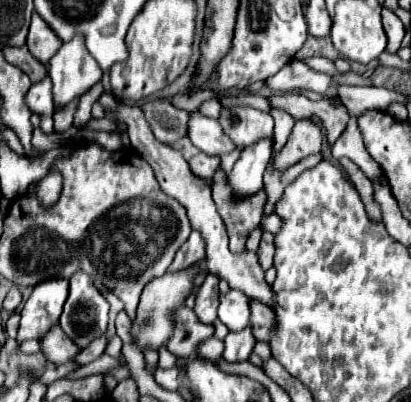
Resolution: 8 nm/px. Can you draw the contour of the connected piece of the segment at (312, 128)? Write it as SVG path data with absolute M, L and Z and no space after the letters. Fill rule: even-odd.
M310 119L296 121L288 143L274 159L276 171L286 171L286 167L292 167L294 163L302 161L306 155L320 153L320 139L322 139L322 133Z

